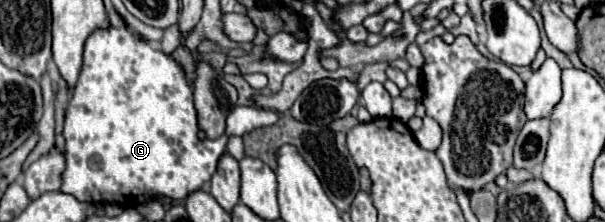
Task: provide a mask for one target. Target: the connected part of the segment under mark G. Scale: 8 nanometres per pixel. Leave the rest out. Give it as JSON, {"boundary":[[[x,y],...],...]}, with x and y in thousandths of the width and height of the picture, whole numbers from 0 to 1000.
{"boundary":[[[179,117],[179,126],[162,126],[155,135],[142,198],[139,198],[139,297],[132,315],[129,369],[119,396],[119,441],[109,477],[109,523],[106,523],[106,712],[109,712],[109,757],[102,775],[102,865],[112,865],[119,883],[126,883],[136,910],[152,910],[152,919],[198,919],[198,928],[228,928],[238,919],[245,901],[255,892],[284,892],[284,901],[301,901],[307,892],[314,865],[324,865],[337,838],[344,838],[350,784],[357,775],[357,730],[364,721],[364,703],[374,676],[374,640],[377,613],[364,613],[357,631],[327,622],[327,523],[324,523],[324,486],[317,459],[317,387],[304,333],[304,306],[278,243],[255,225],[245,189],[238,189],[228,153],[221,153],[212,117],[205,126],[192,126],[192,117]]]}

